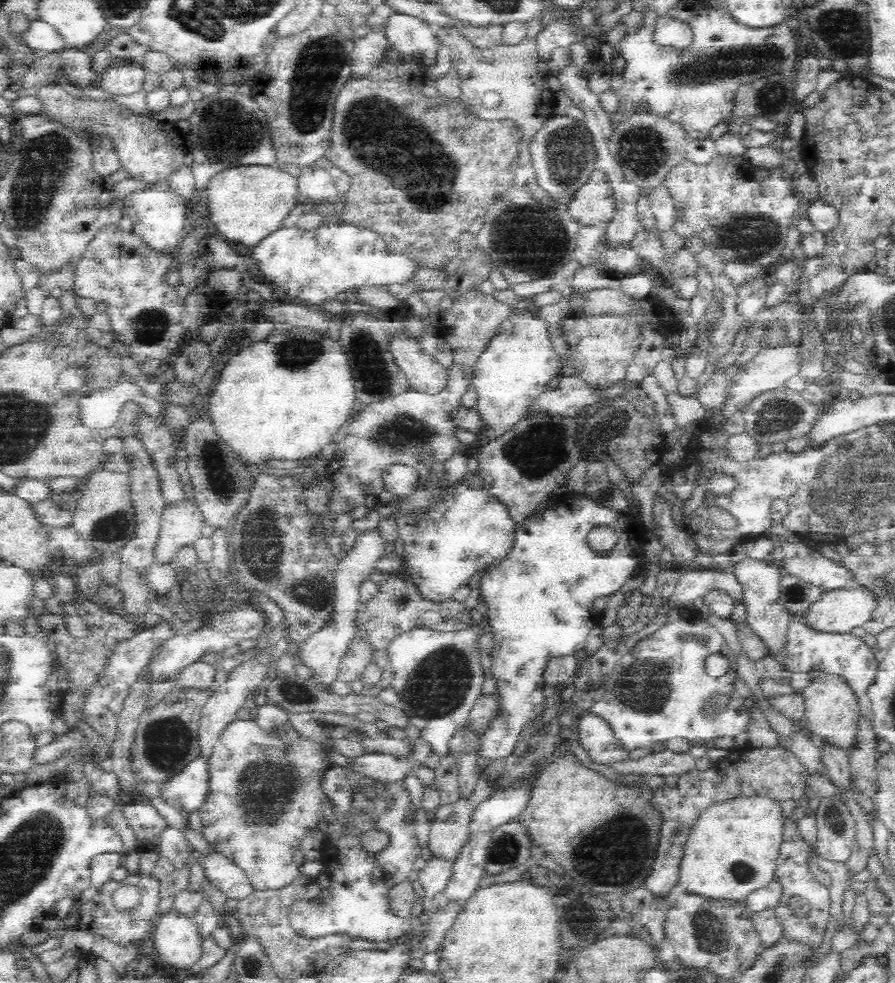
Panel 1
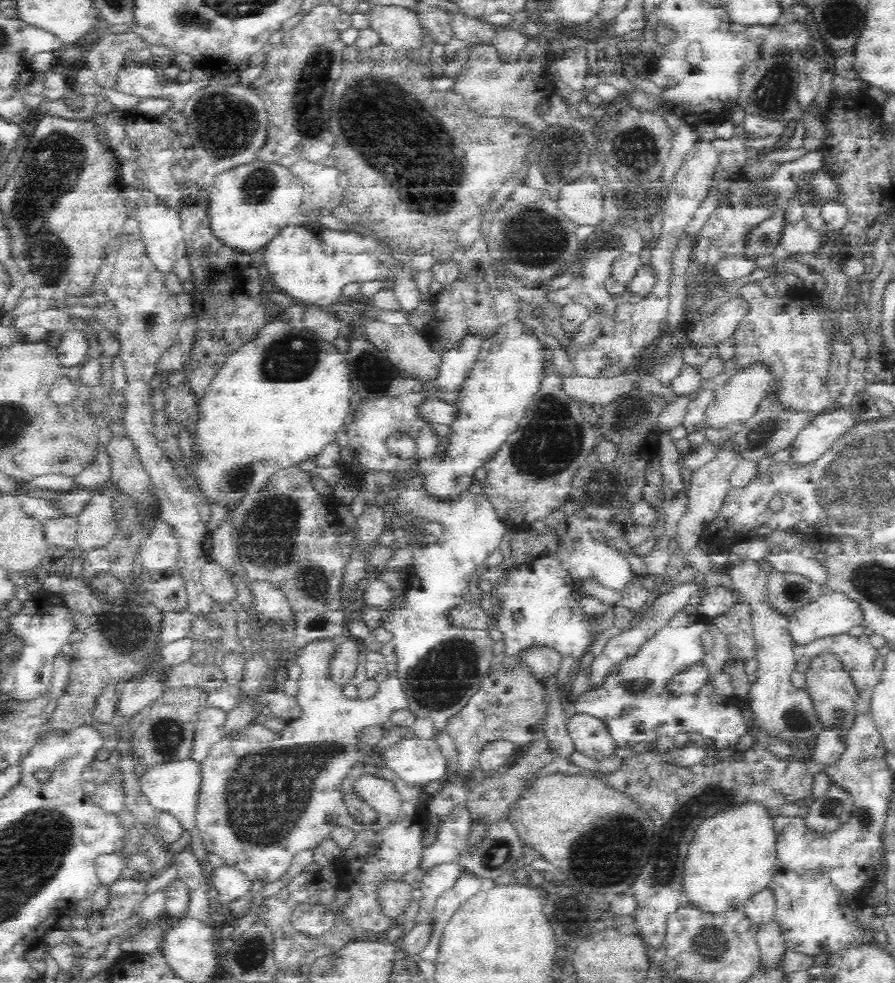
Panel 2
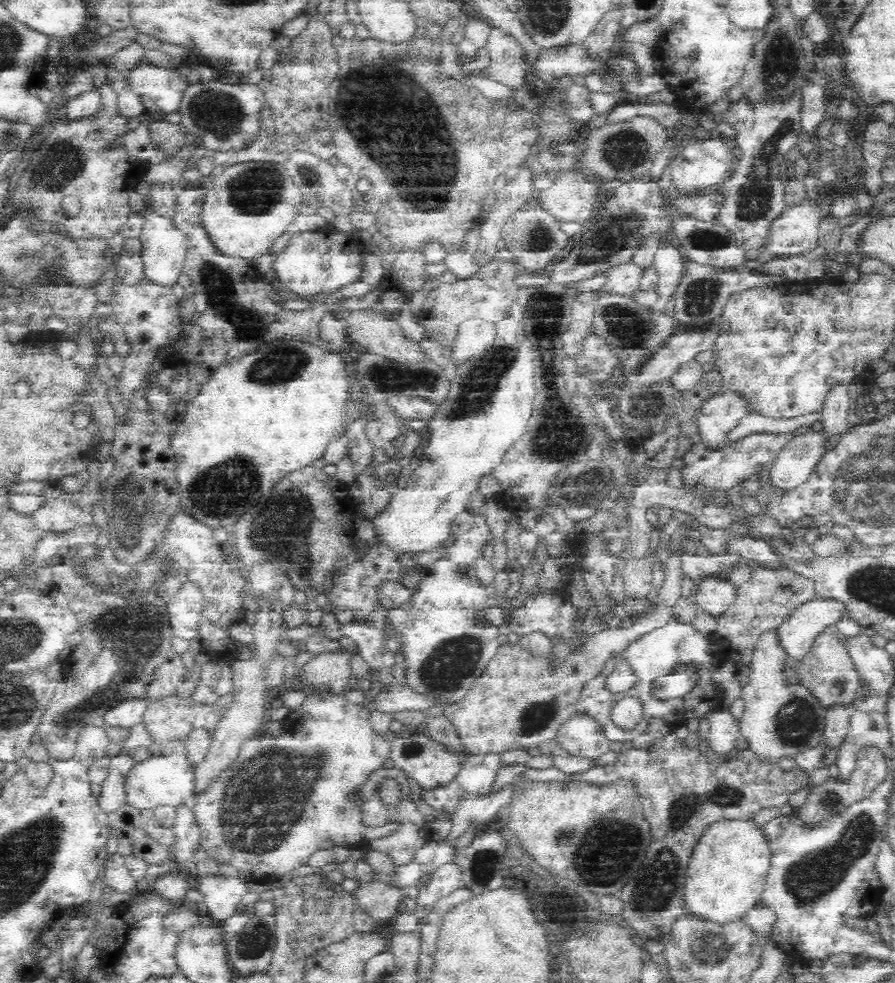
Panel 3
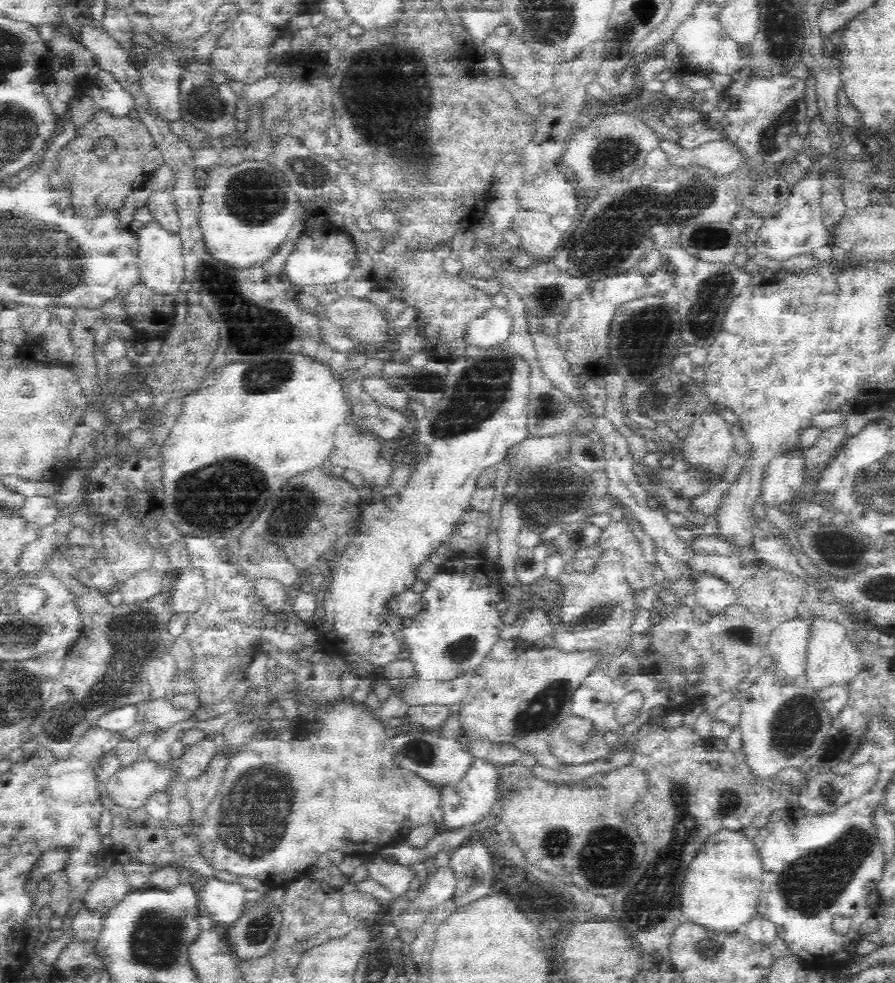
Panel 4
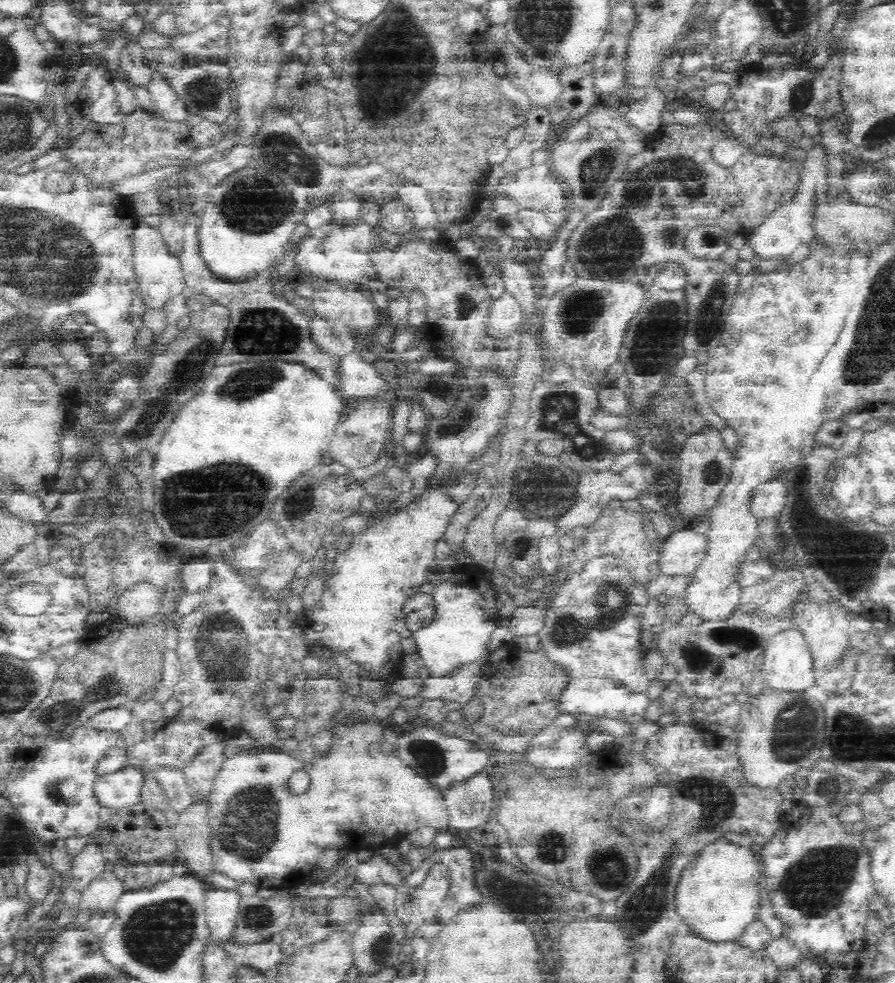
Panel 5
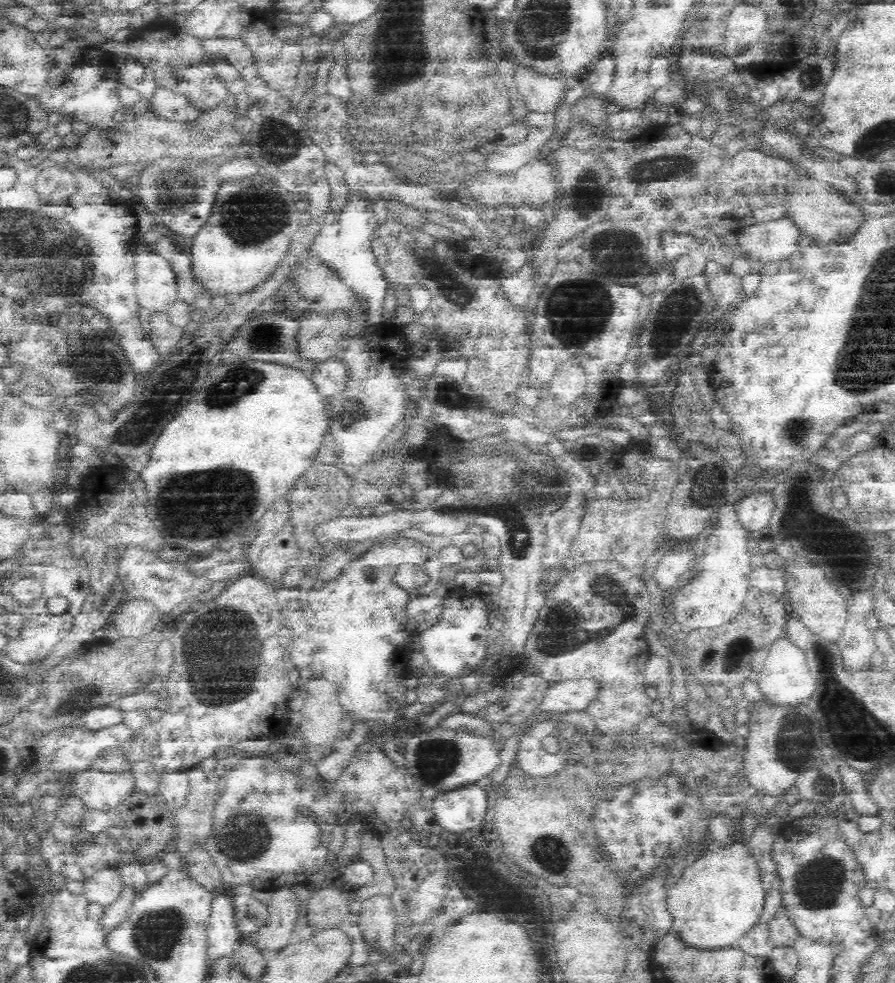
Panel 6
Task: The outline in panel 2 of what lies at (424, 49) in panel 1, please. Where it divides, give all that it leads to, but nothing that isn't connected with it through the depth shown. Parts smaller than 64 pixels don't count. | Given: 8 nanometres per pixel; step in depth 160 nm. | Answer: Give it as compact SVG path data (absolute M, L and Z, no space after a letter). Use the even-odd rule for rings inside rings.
M372 5L365 14L370 22L370 29L374 30L380 38L380 43L387 45L393 50L416 50L422 38L424 30L420 25L418 15L408 7L398 5Z

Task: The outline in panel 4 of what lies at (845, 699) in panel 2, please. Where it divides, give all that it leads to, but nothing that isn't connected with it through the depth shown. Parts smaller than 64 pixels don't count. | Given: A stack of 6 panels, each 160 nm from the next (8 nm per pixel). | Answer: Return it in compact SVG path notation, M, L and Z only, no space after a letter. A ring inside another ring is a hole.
M809 616L811 621L807 646L806 684L814 686L814 689L840 683L850 684L852 678L860 670L860 653L848 638L848 626L822 618L822 616Z

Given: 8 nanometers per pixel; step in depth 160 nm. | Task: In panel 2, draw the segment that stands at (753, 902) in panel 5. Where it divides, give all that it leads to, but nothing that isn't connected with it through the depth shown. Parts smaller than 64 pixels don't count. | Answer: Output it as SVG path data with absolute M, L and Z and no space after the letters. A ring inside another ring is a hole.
M747 803L722 810L700 824L683 870L687 904L704 913L722 914L768 888L777 861L773 816L762 805Z

